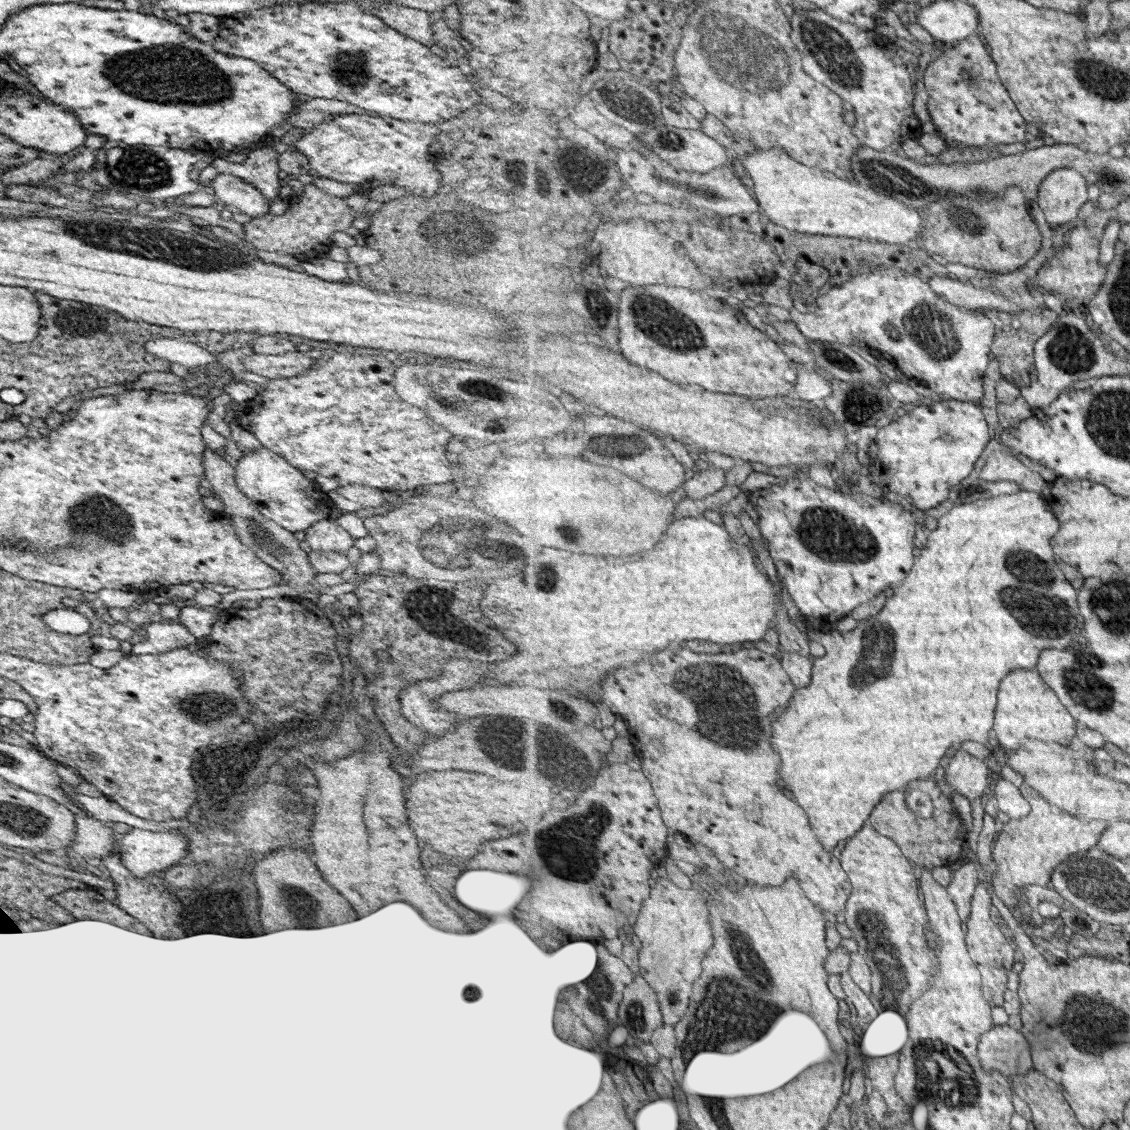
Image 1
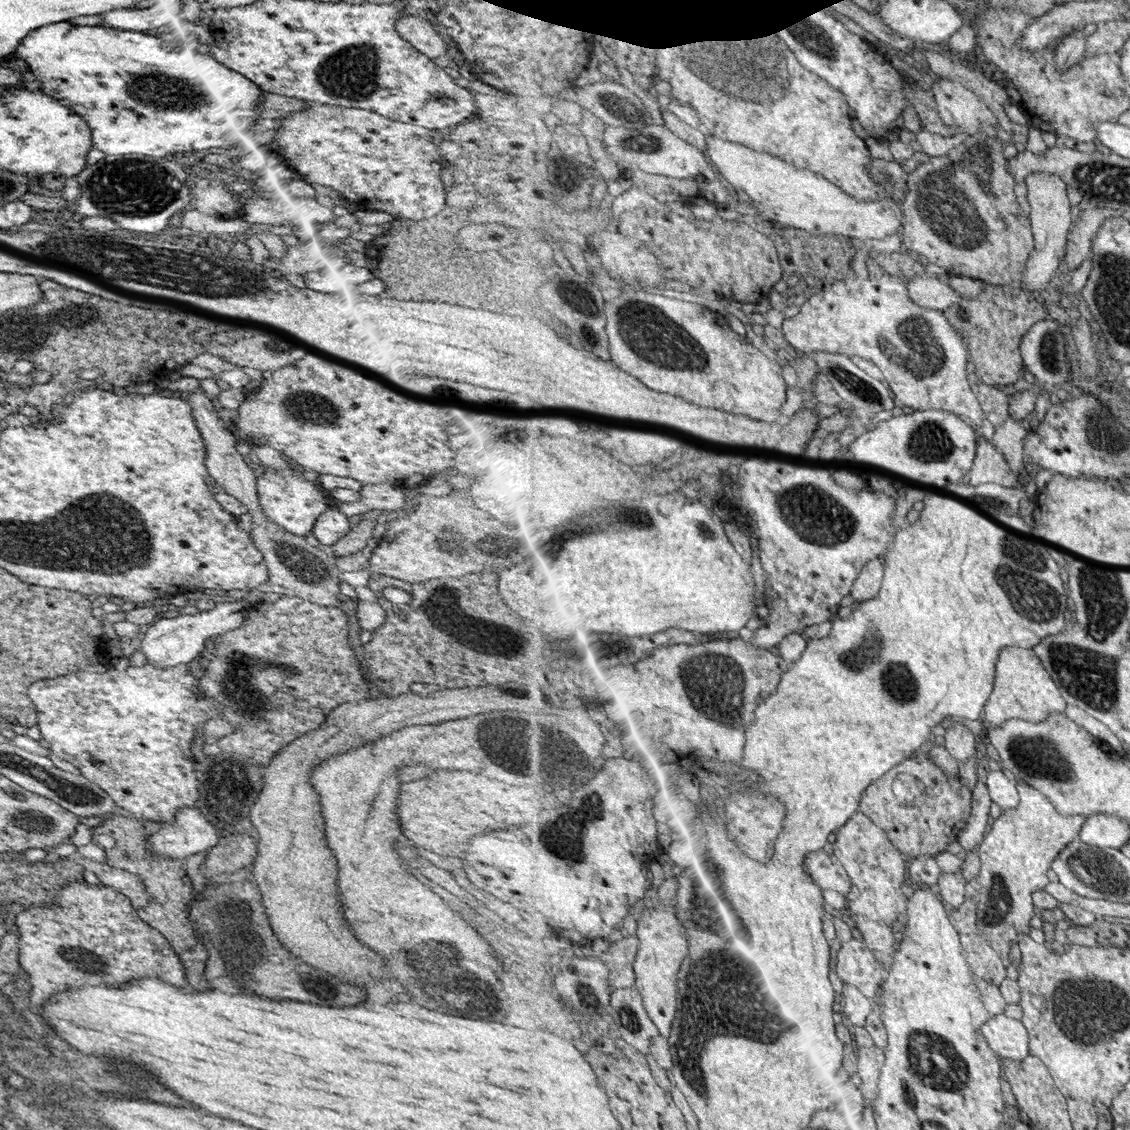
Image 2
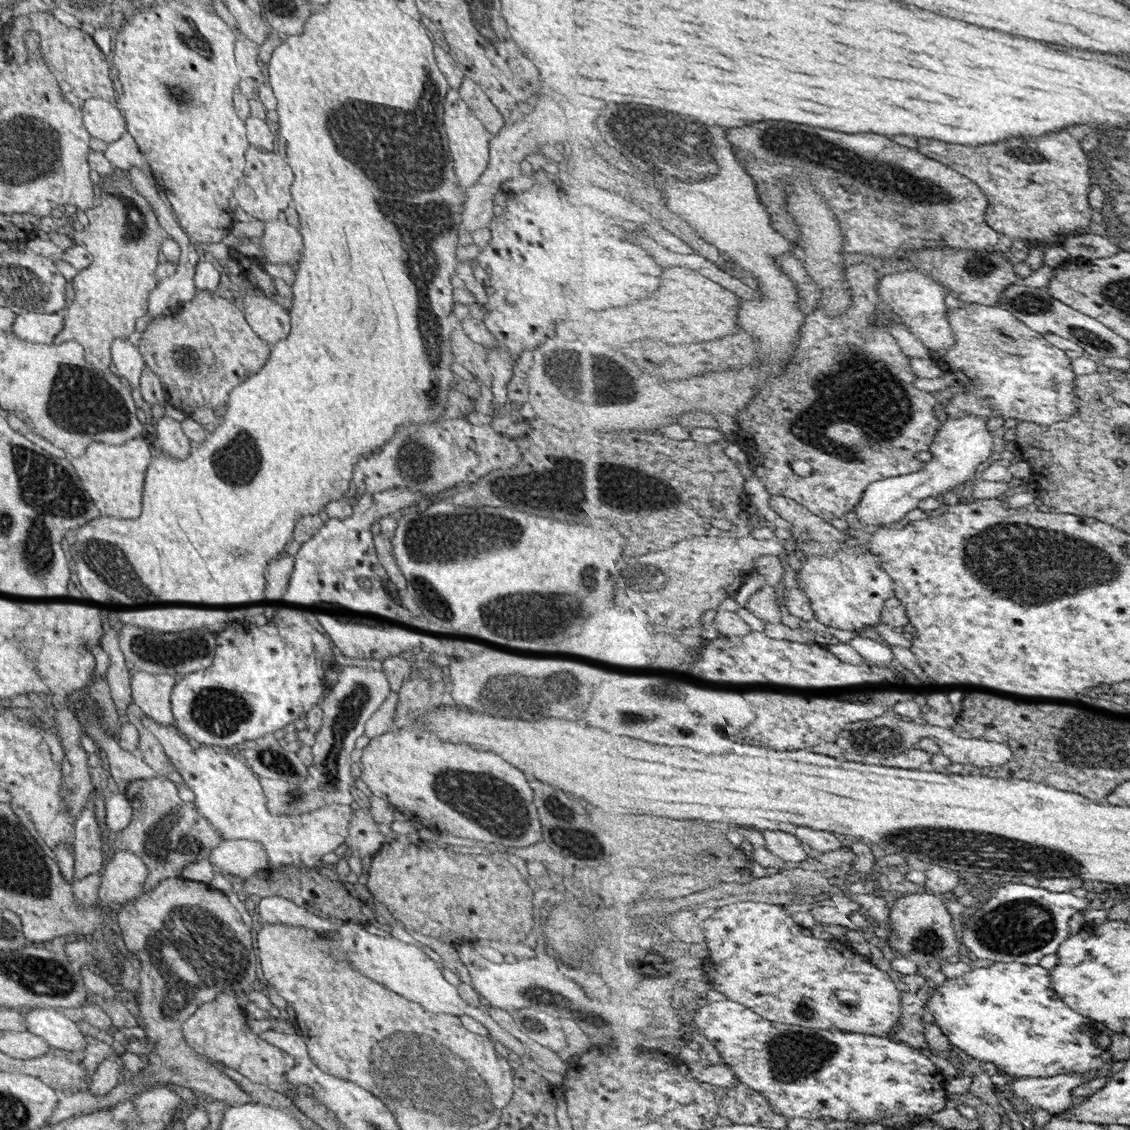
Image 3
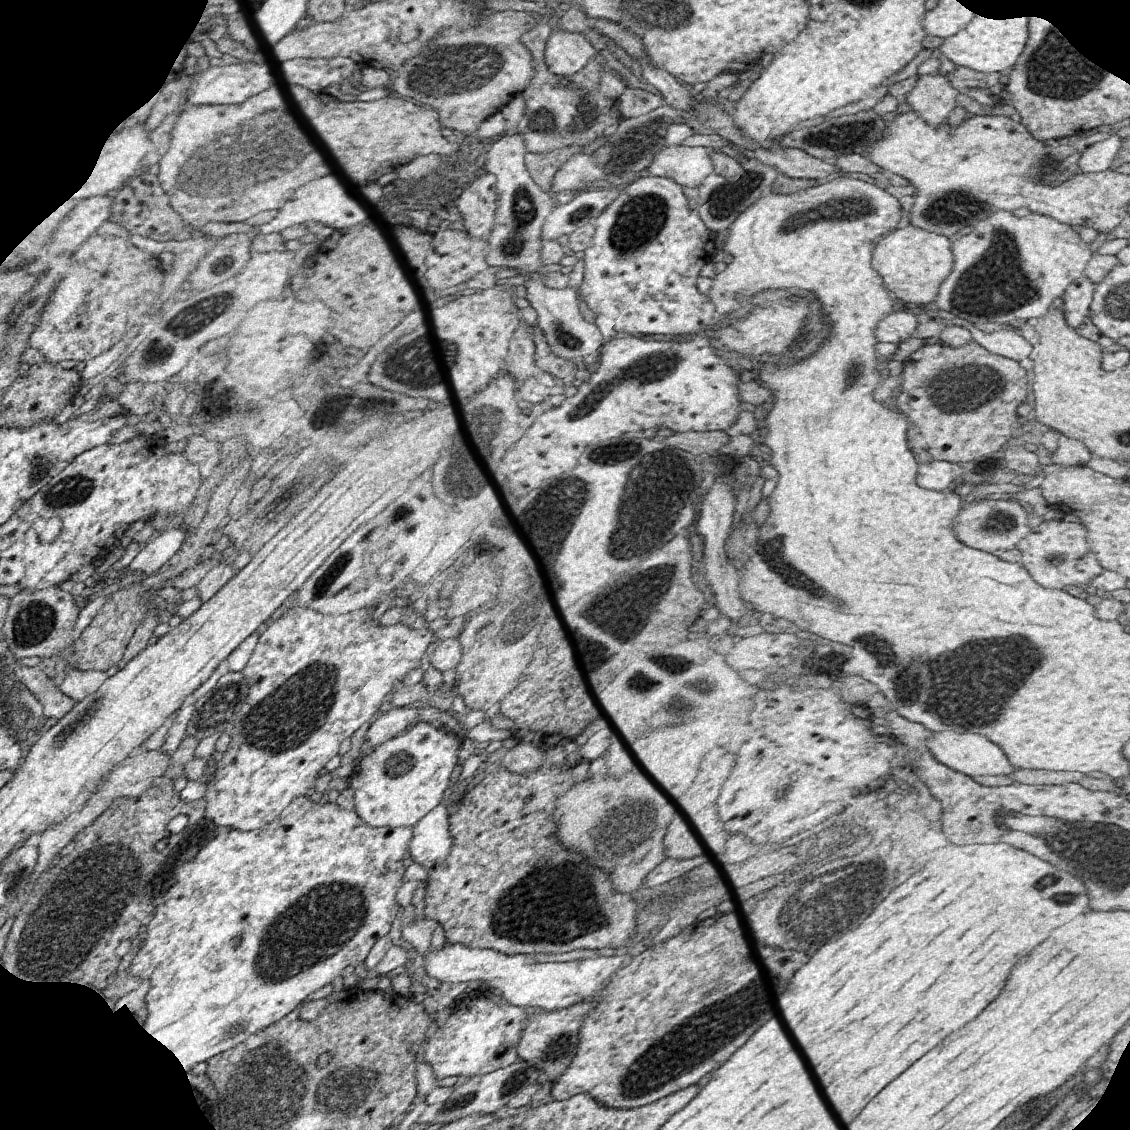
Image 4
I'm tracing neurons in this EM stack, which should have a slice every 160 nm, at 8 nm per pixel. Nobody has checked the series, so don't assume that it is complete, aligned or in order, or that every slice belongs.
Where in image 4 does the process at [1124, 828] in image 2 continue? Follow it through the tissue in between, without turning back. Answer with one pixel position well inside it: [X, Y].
[1077, 300]

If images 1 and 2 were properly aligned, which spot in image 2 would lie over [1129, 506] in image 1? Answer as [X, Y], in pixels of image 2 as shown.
[1124, 513]

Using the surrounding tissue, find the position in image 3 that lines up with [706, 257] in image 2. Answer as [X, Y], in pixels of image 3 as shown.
[438, 885]

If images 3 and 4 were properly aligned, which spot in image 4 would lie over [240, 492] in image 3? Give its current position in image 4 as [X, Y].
[834, 353]

